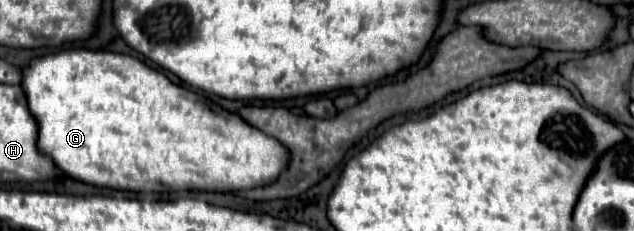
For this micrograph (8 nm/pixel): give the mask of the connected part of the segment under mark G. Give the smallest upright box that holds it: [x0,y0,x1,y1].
[20,48,286,192]

